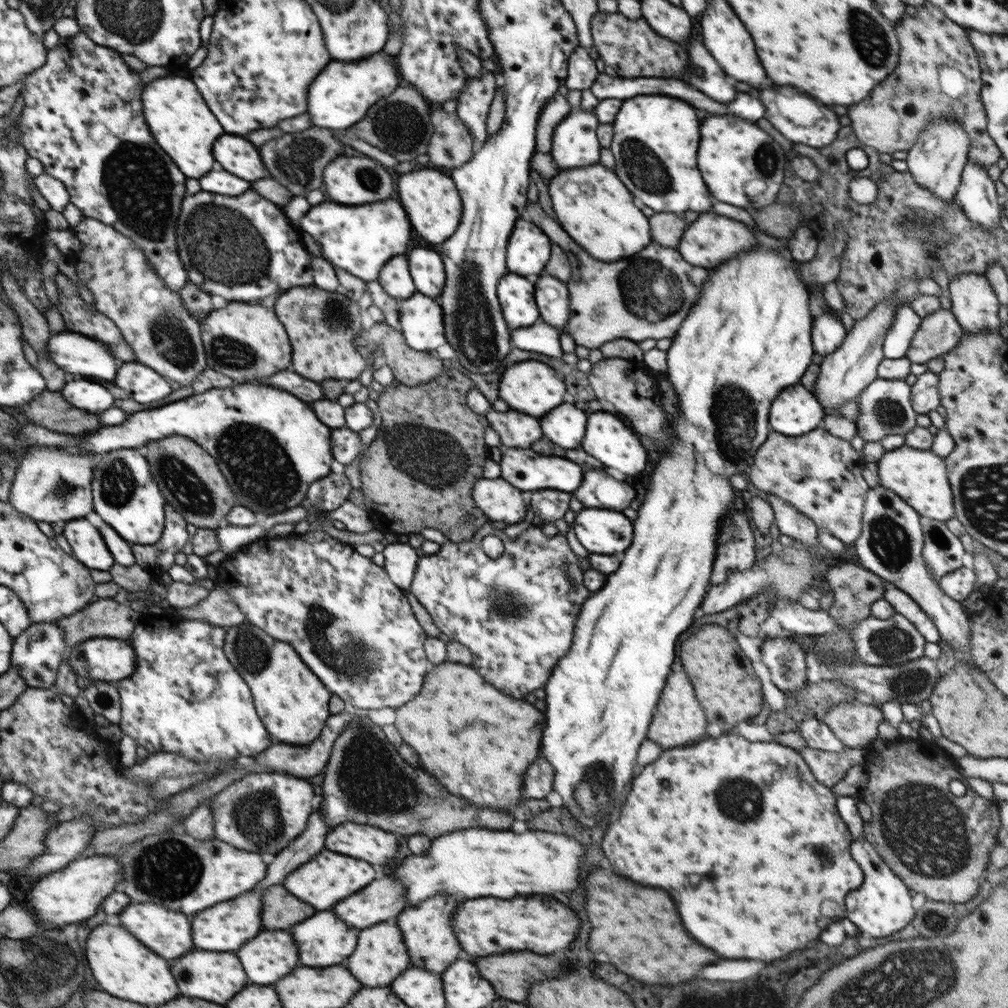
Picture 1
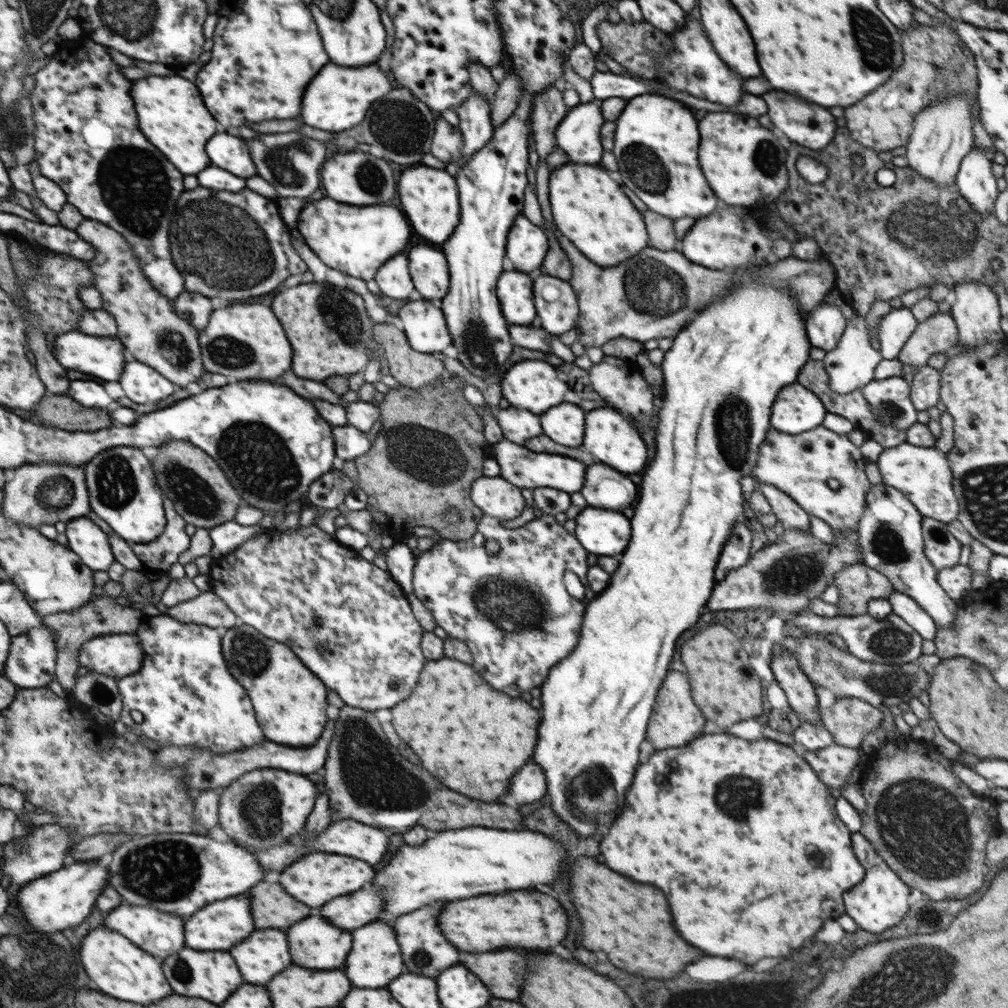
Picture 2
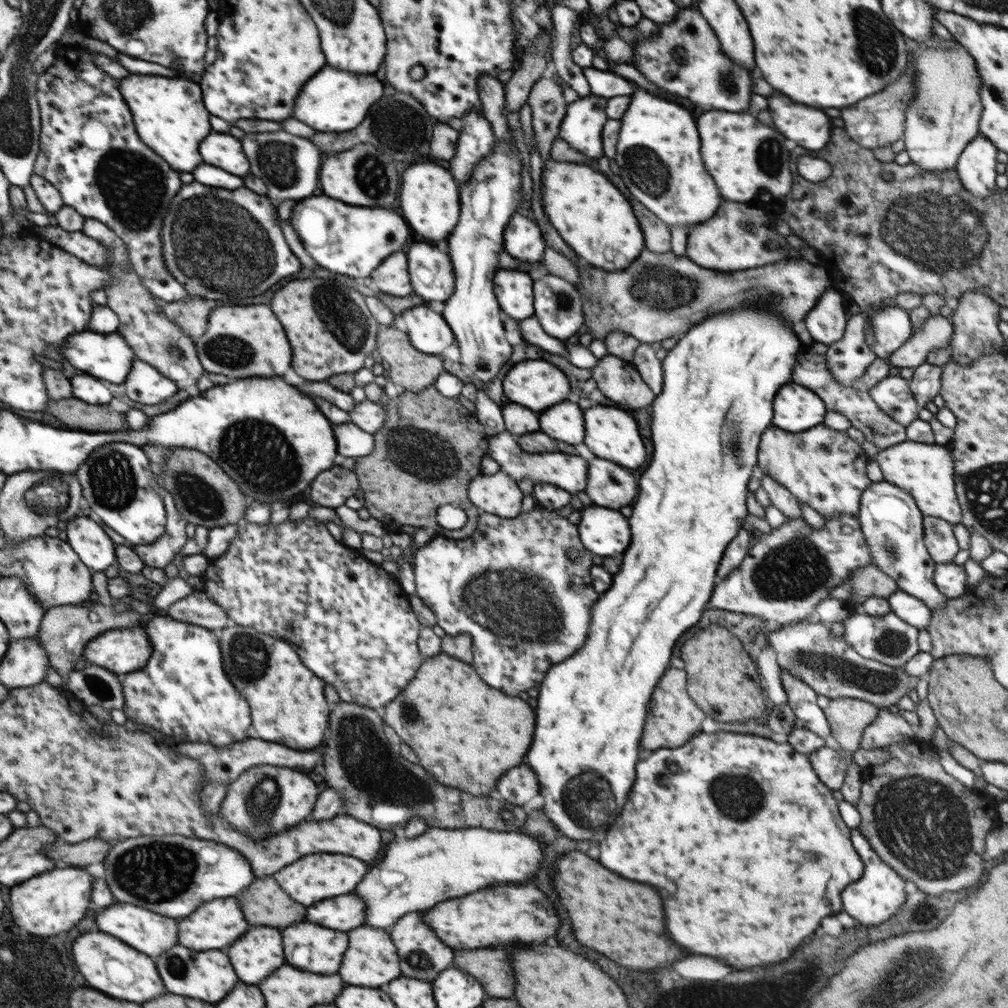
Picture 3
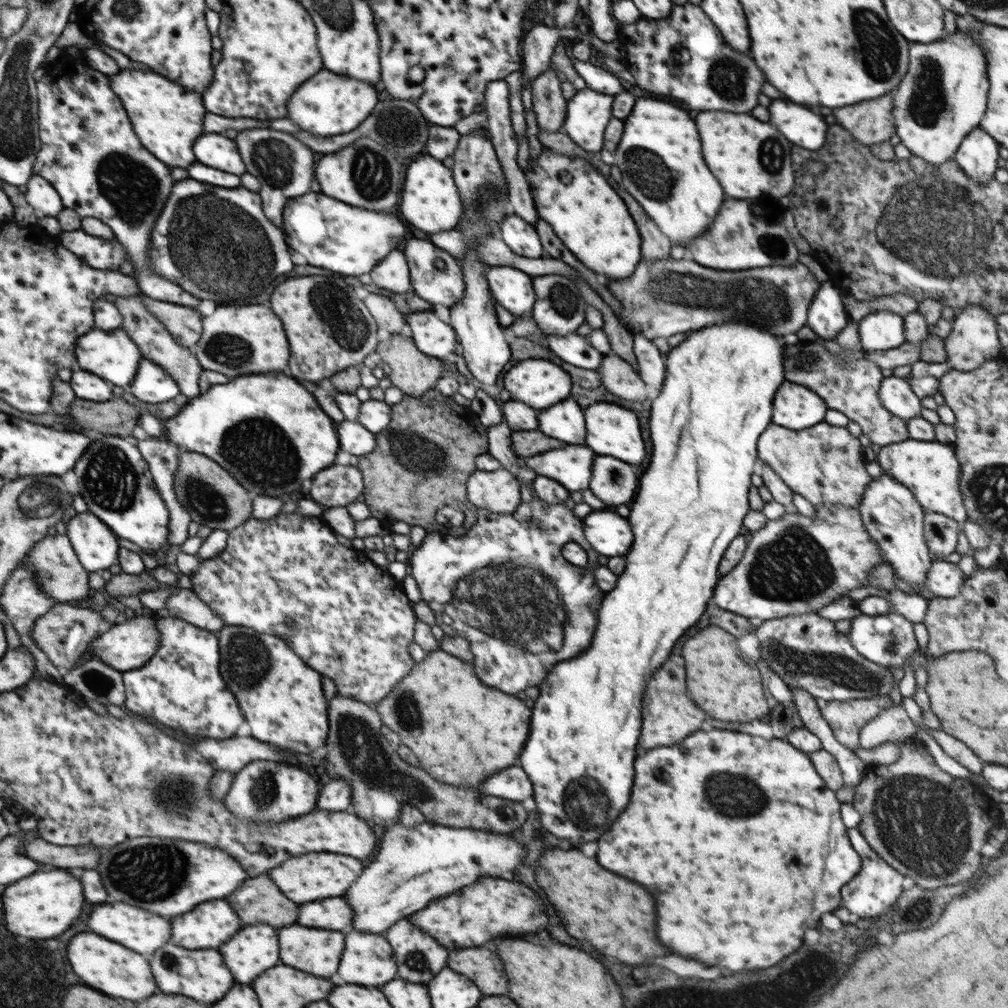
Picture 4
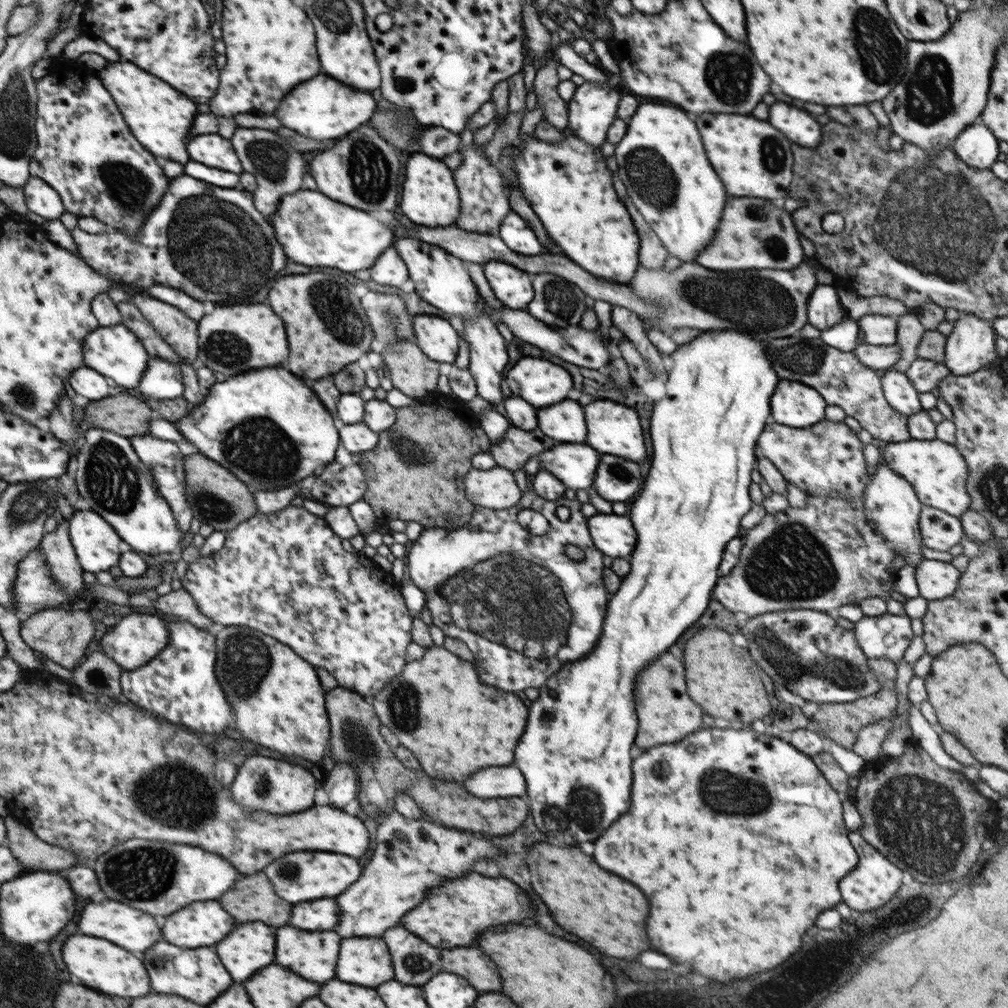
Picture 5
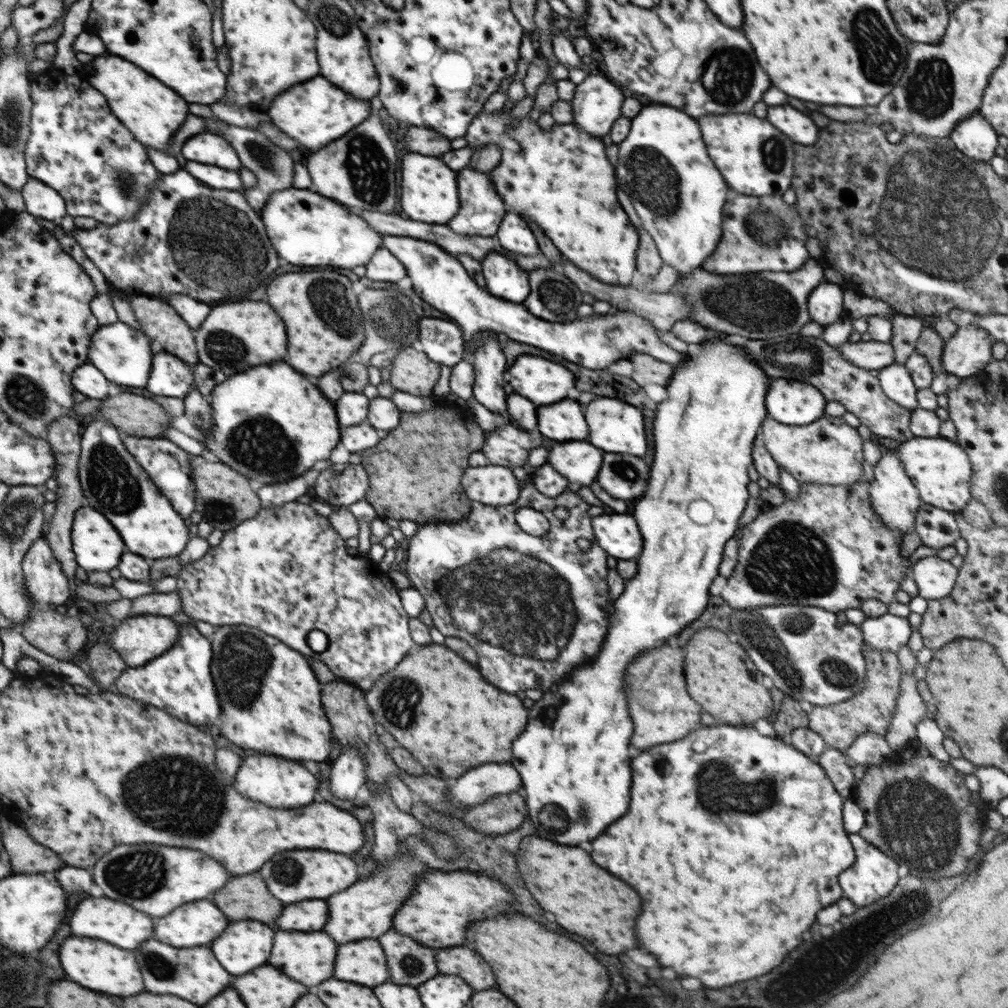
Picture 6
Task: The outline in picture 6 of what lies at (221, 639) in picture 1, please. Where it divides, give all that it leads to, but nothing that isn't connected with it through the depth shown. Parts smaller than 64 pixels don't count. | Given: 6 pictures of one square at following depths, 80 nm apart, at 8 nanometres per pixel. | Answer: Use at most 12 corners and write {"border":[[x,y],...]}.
{"border":[[181,619],[178,643],[127,667],[114,691],[216,729],[223,710],[210,637]]}

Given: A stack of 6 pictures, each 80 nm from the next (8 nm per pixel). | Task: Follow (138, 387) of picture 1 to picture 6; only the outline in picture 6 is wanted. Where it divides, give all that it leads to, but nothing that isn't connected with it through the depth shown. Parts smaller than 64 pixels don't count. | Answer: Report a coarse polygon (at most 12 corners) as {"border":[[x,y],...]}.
{"border":[[155,351],[146,390],[184,399],[198,367],[172,353]]}

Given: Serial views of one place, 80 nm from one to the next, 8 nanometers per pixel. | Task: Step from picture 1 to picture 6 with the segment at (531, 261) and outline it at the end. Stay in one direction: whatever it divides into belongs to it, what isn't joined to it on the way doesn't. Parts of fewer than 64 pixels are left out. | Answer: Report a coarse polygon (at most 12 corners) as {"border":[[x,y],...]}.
{"border":[[507,212],[495,234],[510,253],[541,252],[525,219]]}

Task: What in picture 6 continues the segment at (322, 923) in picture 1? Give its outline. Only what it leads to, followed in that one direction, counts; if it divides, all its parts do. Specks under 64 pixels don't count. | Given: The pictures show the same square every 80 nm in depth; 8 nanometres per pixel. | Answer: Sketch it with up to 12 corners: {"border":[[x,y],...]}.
{"border":[[326,932],[274,936],[270,964],[318,986],[332,978],[336,942]]}

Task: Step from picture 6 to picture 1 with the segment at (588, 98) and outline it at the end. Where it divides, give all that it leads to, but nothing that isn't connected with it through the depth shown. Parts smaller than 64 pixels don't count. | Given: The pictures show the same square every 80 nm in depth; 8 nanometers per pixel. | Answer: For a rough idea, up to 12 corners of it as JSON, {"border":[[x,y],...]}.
{"border":[[575,109],[556,125],[557,169],[600,160],[599,122]]}

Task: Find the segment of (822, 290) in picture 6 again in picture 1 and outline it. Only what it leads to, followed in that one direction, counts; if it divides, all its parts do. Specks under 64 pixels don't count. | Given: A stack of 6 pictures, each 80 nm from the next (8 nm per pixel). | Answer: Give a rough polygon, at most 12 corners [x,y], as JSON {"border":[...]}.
{"border":[[831,313],[812,322],[814,353],[836,351],[847,335]]}

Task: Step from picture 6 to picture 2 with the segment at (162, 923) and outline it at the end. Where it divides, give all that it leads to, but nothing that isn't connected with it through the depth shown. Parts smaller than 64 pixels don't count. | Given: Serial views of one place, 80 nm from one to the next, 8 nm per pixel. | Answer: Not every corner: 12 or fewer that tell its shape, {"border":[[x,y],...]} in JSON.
{"border":[[250,898],[186,920],[186,946],[230,950],[254,932]]}

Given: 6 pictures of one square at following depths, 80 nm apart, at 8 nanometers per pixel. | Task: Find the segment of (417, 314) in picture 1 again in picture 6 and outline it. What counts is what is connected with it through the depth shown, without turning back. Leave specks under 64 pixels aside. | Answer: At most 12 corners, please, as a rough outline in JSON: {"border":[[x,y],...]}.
{"border":[[441,315],[419,318],[430,361],[451,367],[465,358],[462,333]]}

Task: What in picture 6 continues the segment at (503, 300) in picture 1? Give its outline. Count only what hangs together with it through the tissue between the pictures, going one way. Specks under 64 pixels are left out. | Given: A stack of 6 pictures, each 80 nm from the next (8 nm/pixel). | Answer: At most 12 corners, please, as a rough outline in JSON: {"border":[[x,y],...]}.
{"border":[[493,250],[481,265],[489,294],[514,304],[530,295],[529,271]]}

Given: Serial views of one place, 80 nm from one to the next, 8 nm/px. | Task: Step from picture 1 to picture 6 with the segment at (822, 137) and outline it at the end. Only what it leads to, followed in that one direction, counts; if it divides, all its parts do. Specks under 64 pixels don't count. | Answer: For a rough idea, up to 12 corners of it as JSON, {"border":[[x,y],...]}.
{"border":[[788,104],[768,108],[768,120],[798,144],[818,140],[818,126]]}

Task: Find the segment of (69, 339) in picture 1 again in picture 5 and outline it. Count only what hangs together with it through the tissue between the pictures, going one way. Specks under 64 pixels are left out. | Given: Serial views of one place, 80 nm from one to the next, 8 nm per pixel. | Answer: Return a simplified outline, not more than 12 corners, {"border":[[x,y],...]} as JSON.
{"border":[[126,325],[99,326],[85,365],[118,390],[134,388],[150,354]]}

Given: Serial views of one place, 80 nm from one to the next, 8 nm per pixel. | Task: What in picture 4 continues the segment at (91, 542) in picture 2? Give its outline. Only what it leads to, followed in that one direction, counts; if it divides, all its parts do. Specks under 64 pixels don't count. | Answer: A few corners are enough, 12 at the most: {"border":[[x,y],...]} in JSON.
{"border":[[90,512],[67,522],[67,537],[88,572],[118,564],[118,540]]}

